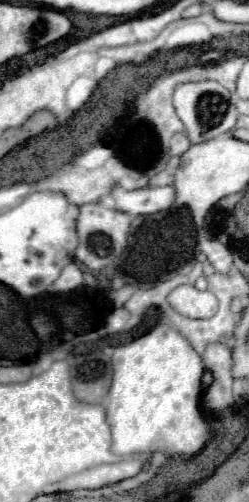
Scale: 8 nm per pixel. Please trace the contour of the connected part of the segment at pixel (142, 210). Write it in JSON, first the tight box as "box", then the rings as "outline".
{"box":[111,186,175,216],"outline":[[[113,186],[111,198],[115,200],[115,208],[129,214],[129,216],[139,216],[139,214],[155,214],[161,210],[167,210],[171,206],[171,200],[175,198],[173,186],[163,186],[163,188],[139,188],[139,190],[125,190],[121,186]]]}

